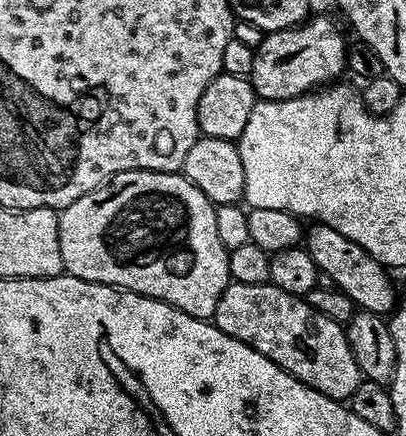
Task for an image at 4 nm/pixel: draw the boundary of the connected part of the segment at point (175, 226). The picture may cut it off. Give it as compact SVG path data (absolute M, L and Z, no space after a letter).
M125 170L112 176L100 188L62 207L58 235L65 273L167 302L193 318L213 319L216 304L220 304L224 288L232 281L228 268L230 251L220 244L216 229L216 207L181 172Z

